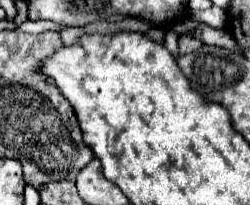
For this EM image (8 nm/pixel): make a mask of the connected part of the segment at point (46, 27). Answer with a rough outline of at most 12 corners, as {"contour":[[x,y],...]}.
{"contour":[[27,19],[19,26],[21,31],[40,34],[60,31],[67,26],[52,21]]}

